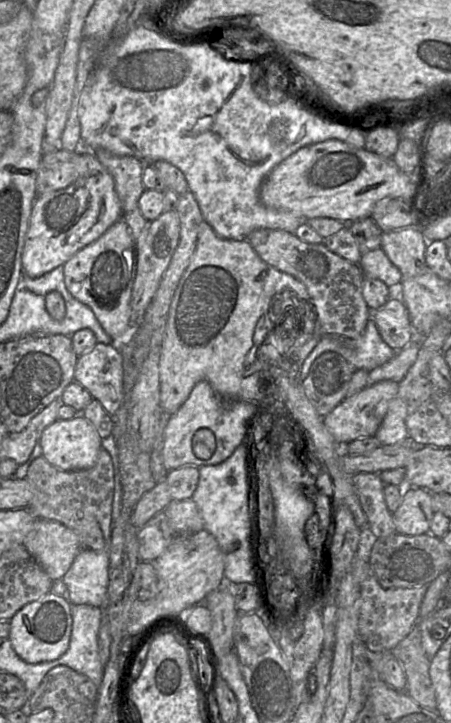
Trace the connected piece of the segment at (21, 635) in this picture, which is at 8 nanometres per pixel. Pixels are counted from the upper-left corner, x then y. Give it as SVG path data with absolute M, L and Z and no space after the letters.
M50 591L38 600L26 604L9 622L8 640L22 660L31 664L52 661L62 656L69 646L72 632L71 603Z

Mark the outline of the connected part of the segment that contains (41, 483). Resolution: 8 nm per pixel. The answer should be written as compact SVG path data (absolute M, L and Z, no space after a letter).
M101 448L96 463L87 469L65 471L50 464L40 456L30 464L26 479L33 493L29 509L36 518L45 518L57 521L75 531L81 539L82 548L101 550L109 548L113 529L112 504L114 499L114 466L110 454Z

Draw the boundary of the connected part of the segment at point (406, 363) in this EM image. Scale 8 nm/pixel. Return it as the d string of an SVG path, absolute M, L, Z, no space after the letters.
M409 342L391 360L369 372L367 385L384 380L399 383L415 363L419 350L419 343Z

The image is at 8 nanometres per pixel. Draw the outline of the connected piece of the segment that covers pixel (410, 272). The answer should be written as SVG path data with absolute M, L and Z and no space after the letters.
M421 226L383 232L381 248L404 278L420 275L427 270L425 251L428 241Z

